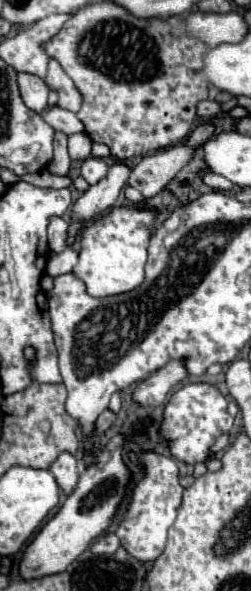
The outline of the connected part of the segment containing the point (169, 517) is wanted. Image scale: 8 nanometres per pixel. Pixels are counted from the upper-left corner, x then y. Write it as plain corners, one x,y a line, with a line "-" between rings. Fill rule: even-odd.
142,454
140,462
146,468
146,476
138,482
138,486
132,492
132,502
126,512
124,522
118,526
116,536
120,538
120,546
140,562
154,562
164,546
166,546
166,532
176,520
176,510
182,500
182,486
178,482
178,466
172,458
162,454

